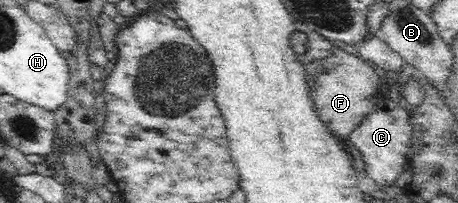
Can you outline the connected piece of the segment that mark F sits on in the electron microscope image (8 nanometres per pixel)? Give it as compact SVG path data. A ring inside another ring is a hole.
M338 46L332 48L329 57L304 63L303 66L314 80L313 84L310 84L309 94L315 102L319 118L339 139L349 137L365 115L373 111L375 93L381 85L381 77L375 71L375 66L361 56L357 57Z

